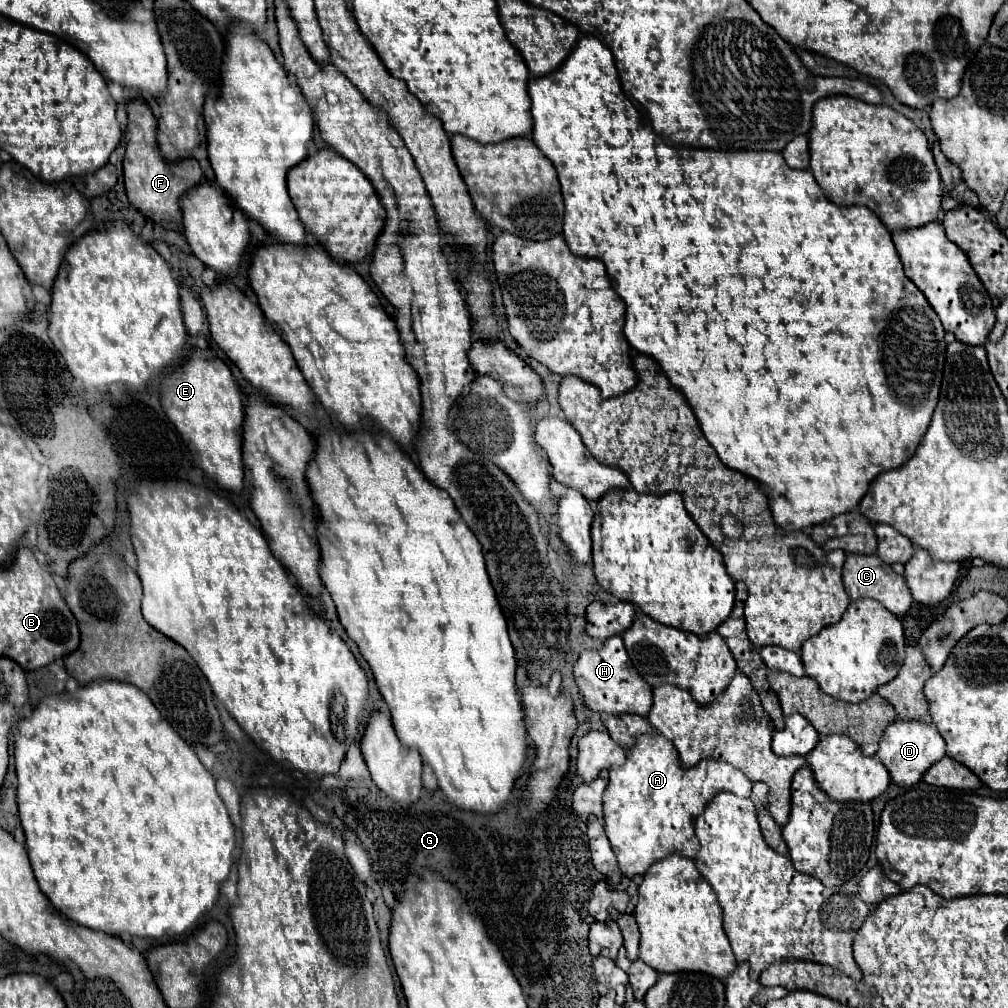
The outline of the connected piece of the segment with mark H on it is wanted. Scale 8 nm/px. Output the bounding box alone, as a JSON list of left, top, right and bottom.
[574,636,652,716]

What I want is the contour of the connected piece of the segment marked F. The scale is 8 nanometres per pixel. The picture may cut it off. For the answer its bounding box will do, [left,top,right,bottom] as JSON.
[124,96,204,228]

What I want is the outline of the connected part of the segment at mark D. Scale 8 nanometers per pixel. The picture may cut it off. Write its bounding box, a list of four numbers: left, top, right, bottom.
[876,720,946,786]

